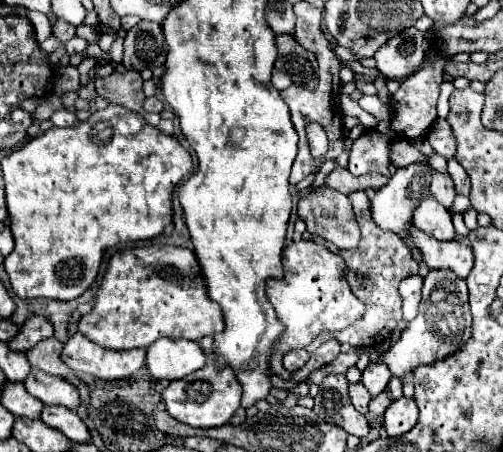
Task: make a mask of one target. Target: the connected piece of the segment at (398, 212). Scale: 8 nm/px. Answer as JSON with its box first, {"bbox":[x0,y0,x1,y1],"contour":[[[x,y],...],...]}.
{"bbox":[371,162,431,236],"contour":[[[413,162],[411,166],[405,168],[397,168],[397,172],[389,178],[389,182],[379,188],[377,192],[371,194],[371,214],[373,220],[377,222],[377,226],[381,226],[383,230],[391,230],[399,236],[407,236],[409,234],[409,222],[413,216],[413,208],[429,196],[429,186],[431,186],[431,166],[423,166],[423,162]]]}

